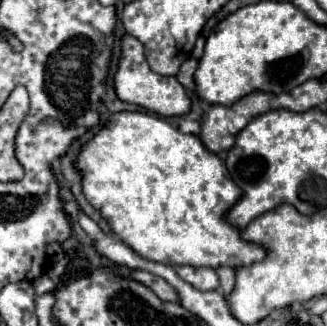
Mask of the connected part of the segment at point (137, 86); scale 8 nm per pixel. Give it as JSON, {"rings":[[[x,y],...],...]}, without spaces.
{"rings":[[[124,34],[120,40],[120,50],[122,50],[122,56],[118,60],[118,70],[114,74],[114,90],[122,102],[142,106],[160,116],[182,116],[190,110],[190,98],[186,96],[186,90],[182,88],[182,84],[174,76],[160,76],[150,70],[144,58],[144,46],[140,44],[140,40],[136,40],[130,34]]]}

